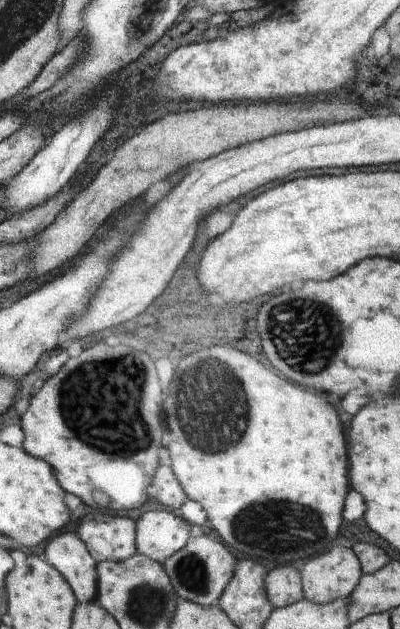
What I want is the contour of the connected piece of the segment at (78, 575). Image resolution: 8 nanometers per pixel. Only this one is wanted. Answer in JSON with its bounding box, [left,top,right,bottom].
[44,532,97,604]

